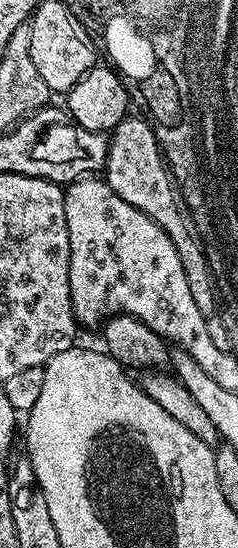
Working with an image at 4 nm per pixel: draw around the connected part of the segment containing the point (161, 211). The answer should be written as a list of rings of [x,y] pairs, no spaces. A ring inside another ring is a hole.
[[[129,115],[111,130],[108,158],[102,170],[102,177],[113,191],[122,195],[126,203],[130,203],[130,207],[138,207],[138,211],[154,219],[154,223],[158,223],[158,227],[162,227],[162,231],[170,235],[182,259],[186,279],[190,283],[190,296],[194,299],[198,311],[202,311],[202,315],[207,319],[216,313],[211,299],[211,289],[208,287],[207,273],[204,271],[203,261],[200,260],[195,241],[188,236],[188,230],[180,220],[180,214],[176,212],[175,201],[172,201],[172,193],[169,193],[168,181],[165,180],[164,172],[160,168],[160,160],[157,156],[160,144],[156,138],[155,128],[143,116],[140,117]]]

